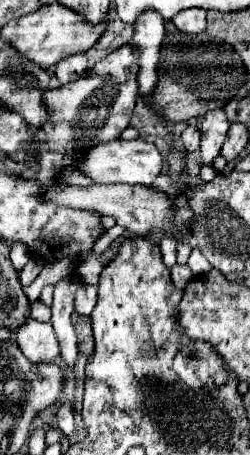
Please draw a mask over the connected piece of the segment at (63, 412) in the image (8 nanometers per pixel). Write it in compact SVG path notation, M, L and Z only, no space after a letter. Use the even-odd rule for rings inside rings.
M69 402L59 406L59 410L57 410L57 424L63 430L63 434L67 434L67 436L73 434L73 430L75 430L75 426L73 426L73 406Z

